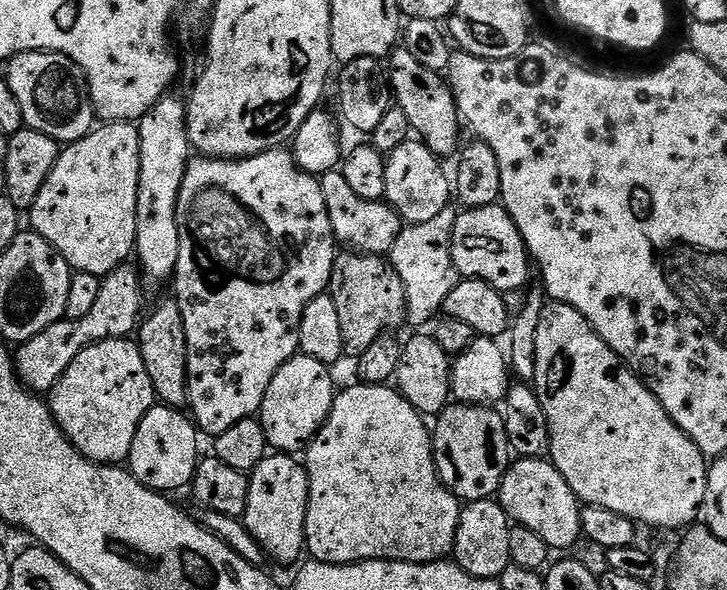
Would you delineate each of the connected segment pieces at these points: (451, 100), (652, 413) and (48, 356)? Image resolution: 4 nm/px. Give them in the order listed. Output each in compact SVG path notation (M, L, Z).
M403 46L392 49L386 60L386 71L388 82L392 85L395 107L400 108L402 114L406 114L413 133L436 156L455 157L461 147L462 117L456 105L456 96L452 93L447 79L441 73L421 66L410 54L410 50Z
M548 302L544 305L542 318L538 318L534 389L538 399L541 400L542 410L545 411L548 423L549 450L547 455L550 457L551 464L558 470L558 474L562 474L562 478L566 478L570 490L574 490L581 505L602 506L606 510L614 510L614 514L622 514L626 518L635 520L637 525L649 524L652 528L684 530L697 523L706 498L709 461L700 453L698 446L694 446L692 439L670 418L670 414L666 414L662 402L658 402L658 398L645 386L644 381L617 356L614 350L610 350L610 346L592 329L590 322L586 318L582 318L582 314L578 314L578 310L574 310L574 306L555 302Z
M125 262L115 268L110 275L101 279L98 303L91 308L90 314L86 314L86 318L65 318L54 322L54 326L46 326L42 334L30 338L28 343L15 349L14 359L20 379L37 394L51 393L54 385L66 374L70 362L74 362L74 358L78 358L82 350L103 340L123 340L131 337L137 331L145 311L144 292L146 293L146 285L135 263Z

